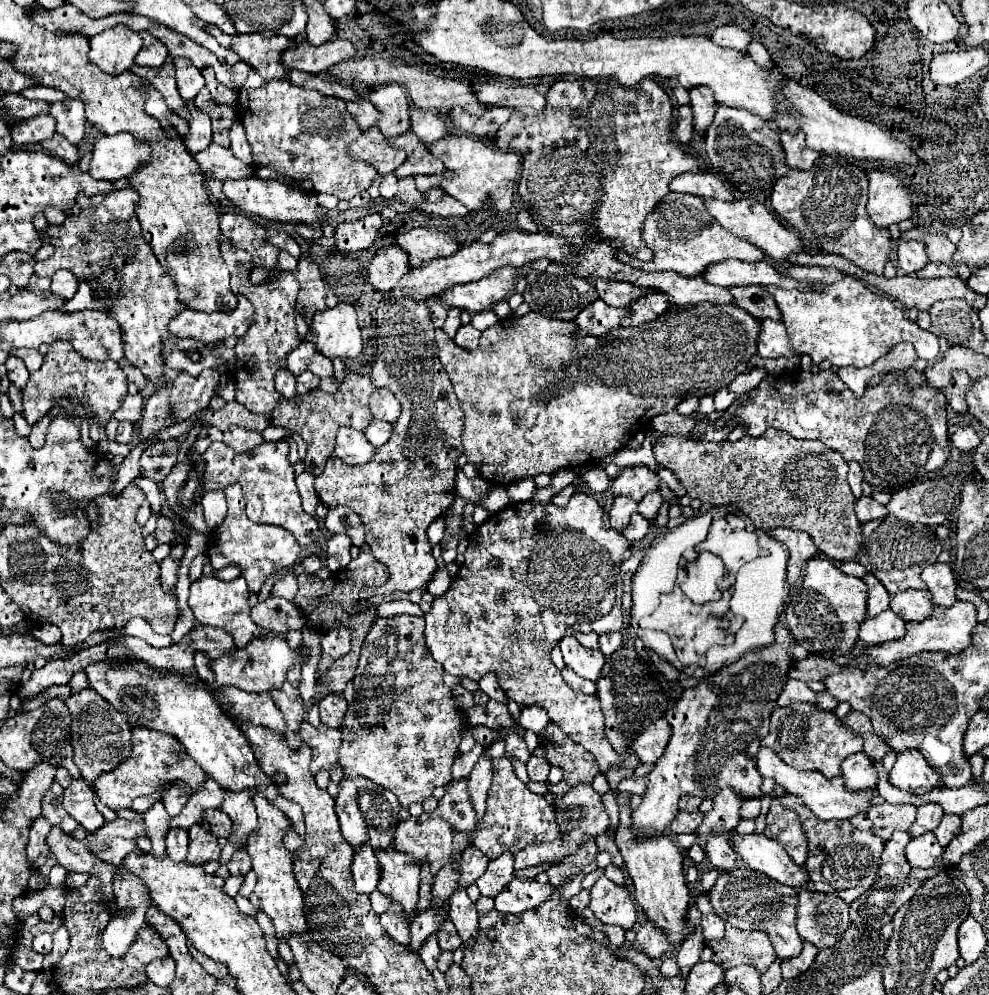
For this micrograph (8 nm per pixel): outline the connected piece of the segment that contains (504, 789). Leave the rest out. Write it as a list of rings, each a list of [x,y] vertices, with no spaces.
[[[505,756],[495,758],[493,760],[493,784],[487,796],[487,810],[475,828],[473,846],[477,846],[487,858],[493,860],[507,850],[517,854],[529,844],[551,842],[557,838],[559,838],[559,830],[555,822],[553,804],[549,804],[545,796],[529,792],[527,786],[515,776],[515,770]]]

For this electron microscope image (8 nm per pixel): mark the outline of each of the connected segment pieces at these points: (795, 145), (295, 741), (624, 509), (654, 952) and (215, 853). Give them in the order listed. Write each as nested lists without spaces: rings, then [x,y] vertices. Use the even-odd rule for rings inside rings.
[[[781,132],[781,142],[787,154],[787,166],[789,168],[797,168],[797,170],[809,170],[815,160],[821,156],[821,152],[809,150],[803,144],[803,136],[801,134],[789,134],[789,132]]]
[[[285,682],[281,688],[271,690],[271,698],[287,720],[287,744],[301,746],[303,740],[299,734],[299,726],[303,722],[303,702],[299,690],[293,688],[291,682]]]
[[[617,496],[615,498],[615,504],[609,512],[609,518],[611,518],[611,526],[623,534],[623,530],[627,528],[631,516],[637,512],[637,502],[629,496]]]
[[[649,920],[645,922],[645,926],[641,926],[641,930],[637,932],[637,948],[647,954],[649,958],[663,958],[665,954],[673,952],[675,948],[667,942],[665,934],[655,928]]]
[[[193,824],[189,830],[189,854],[185,862],[201,864],[205,872],[215,874],[215,870],[219,868],[219,854],[221,848],[217,844],[217,838],[201,824]]]

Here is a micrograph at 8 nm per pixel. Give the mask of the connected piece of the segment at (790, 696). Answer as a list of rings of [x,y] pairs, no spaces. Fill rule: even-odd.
[[[789,680],[785,684],[785,688],[779,694],[777,706],[789,706],[791,702],[809,702],[809,704],[817,704],[817,696],[815,692],[801,680]]]

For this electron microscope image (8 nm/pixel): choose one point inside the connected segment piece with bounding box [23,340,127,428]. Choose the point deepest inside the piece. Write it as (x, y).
(64, 374)

